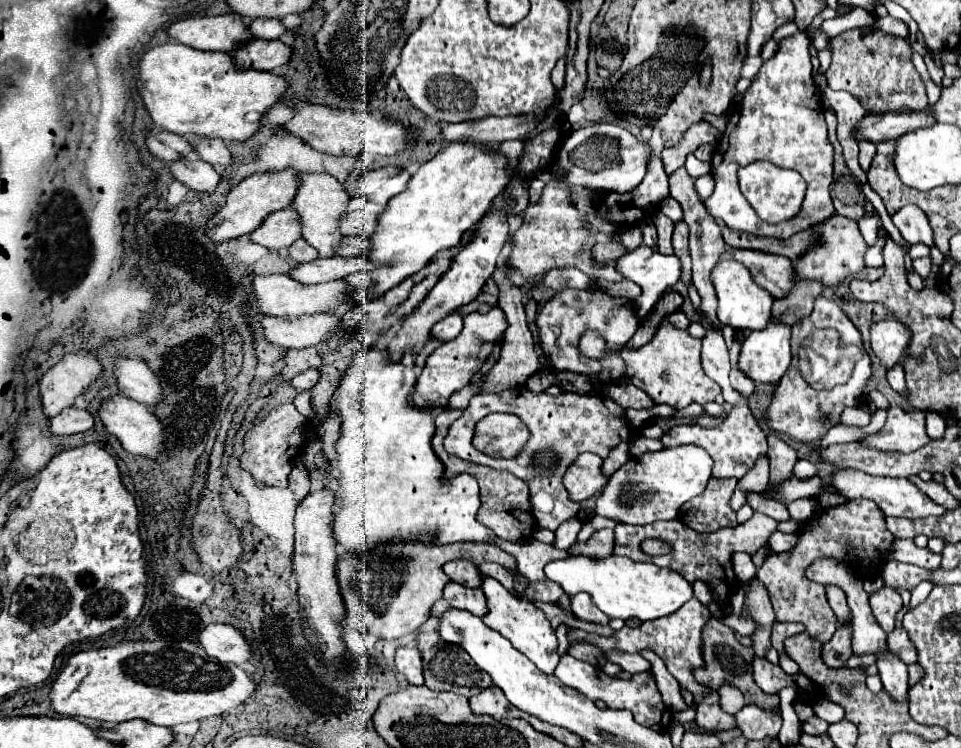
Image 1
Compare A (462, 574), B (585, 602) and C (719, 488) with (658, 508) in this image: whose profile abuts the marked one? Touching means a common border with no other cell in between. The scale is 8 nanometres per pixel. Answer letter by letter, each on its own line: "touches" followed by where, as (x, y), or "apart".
A: apart
B: apart
C: touches (694, 497)

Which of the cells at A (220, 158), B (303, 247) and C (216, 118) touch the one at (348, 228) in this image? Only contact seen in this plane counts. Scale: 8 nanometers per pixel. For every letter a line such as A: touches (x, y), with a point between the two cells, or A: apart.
A: apart
B: apart
C: apart

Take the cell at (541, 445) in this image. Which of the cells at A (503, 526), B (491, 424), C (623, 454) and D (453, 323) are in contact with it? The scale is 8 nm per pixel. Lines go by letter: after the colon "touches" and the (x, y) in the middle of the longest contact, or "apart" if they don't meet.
A: touches (491, 467)
B: touches (500, 457)
C: touches (616, 447)
D: apart

